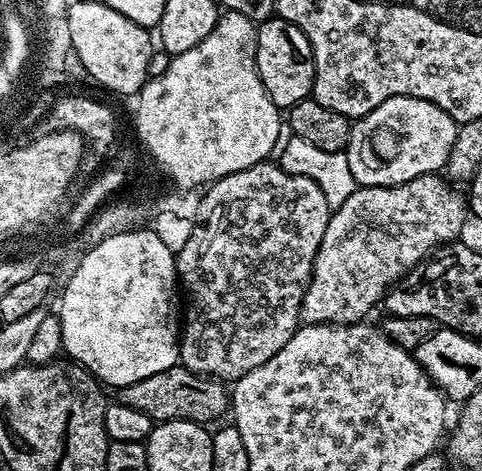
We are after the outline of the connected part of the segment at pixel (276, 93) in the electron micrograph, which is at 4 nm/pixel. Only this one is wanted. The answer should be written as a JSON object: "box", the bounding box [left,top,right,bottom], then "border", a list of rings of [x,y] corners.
{"box":[257,20,315,110],"border":[[[288,20],[262,21],[257,28],[257,74],[280,110],[290,110],[297,102],[308,99],[315,81],[315,63],[307,35]]]}

